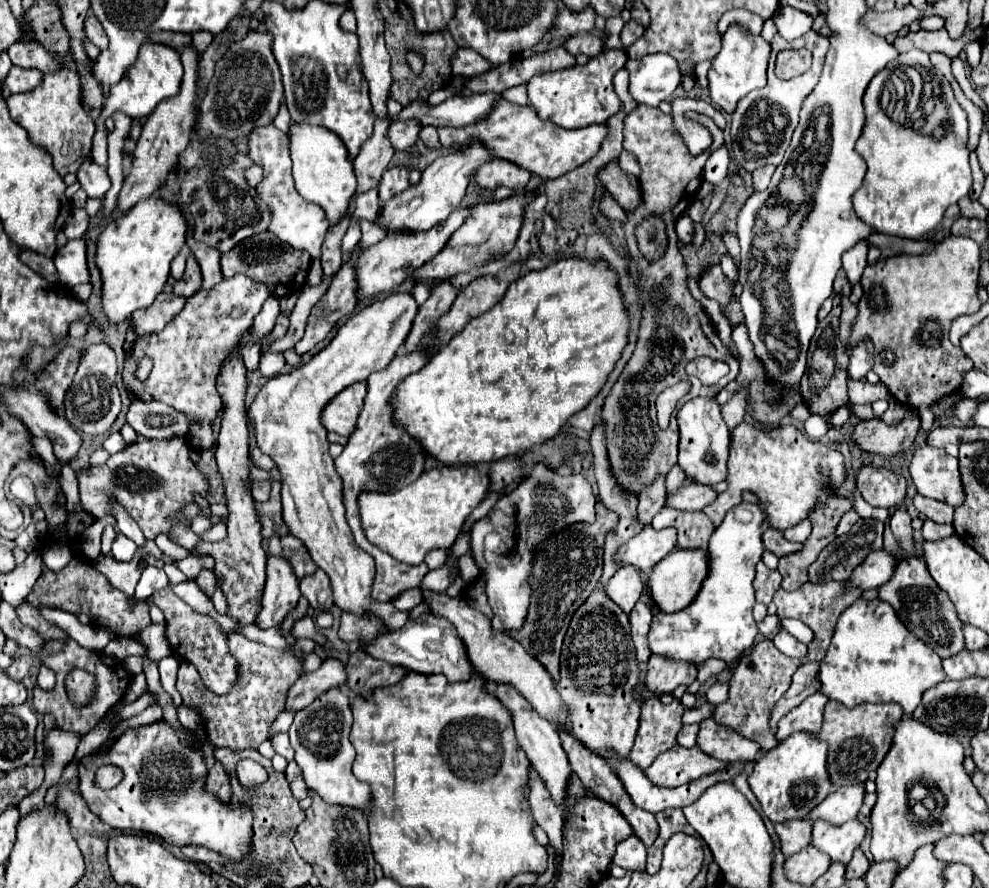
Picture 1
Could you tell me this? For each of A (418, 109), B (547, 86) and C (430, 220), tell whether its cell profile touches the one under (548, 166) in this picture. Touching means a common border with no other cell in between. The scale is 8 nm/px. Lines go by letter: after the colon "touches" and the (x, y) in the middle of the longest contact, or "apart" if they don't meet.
A: touches (484, 116)
B: touches (558, 124)
C: touches (481, 144)

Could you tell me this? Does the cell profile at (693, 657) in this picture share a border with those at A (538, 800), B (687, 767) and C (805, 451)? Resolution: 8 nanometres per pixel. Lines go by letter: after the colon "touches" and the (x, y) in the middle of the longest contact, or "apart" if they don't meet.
A: apart
B: apart
C: touches (727, 513)

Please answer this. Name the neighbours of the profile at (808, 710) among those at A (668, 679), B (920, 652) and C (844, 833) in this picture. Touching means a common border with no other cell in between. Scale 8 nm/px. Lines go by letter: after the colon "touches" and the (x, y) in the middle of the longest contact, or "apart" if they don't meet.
A: apart
B: touches (824, 695)
C: apart

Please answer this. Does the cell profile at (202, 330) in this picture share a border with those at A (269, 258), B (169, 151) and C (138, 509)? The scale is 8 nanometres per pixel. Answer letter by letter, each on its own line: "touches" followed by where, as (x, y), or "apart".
A: touches (252, 279)
B: apart
C: touches (189, 443)

